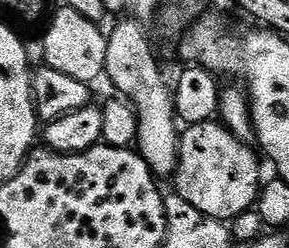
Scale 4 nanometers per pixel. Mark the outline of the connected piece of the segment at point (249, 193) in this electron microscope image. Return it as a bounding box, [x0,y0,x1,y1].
[173,122,261,222]

